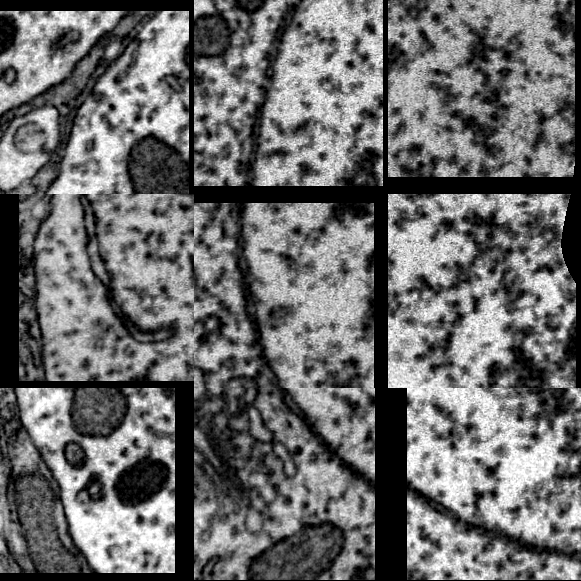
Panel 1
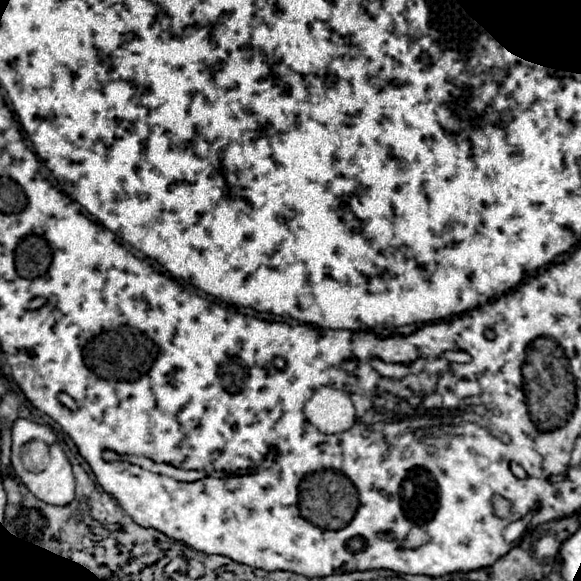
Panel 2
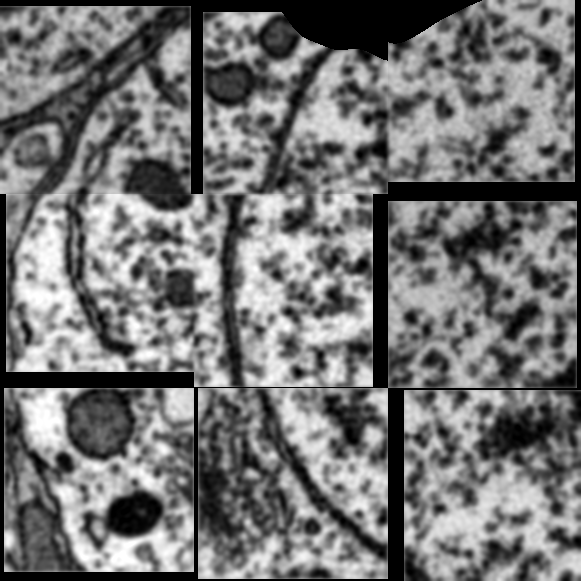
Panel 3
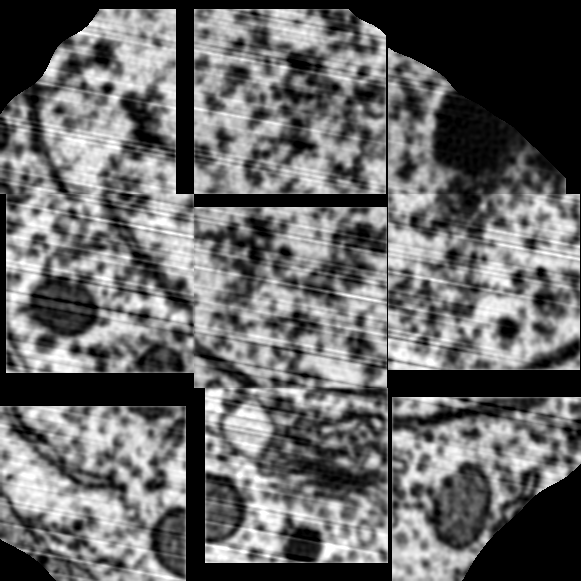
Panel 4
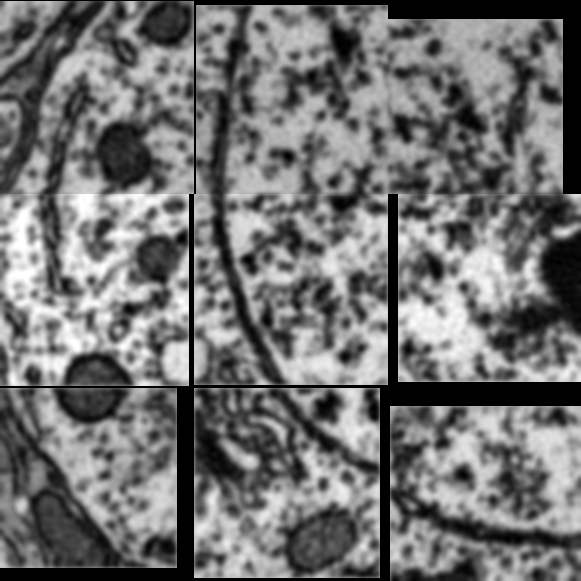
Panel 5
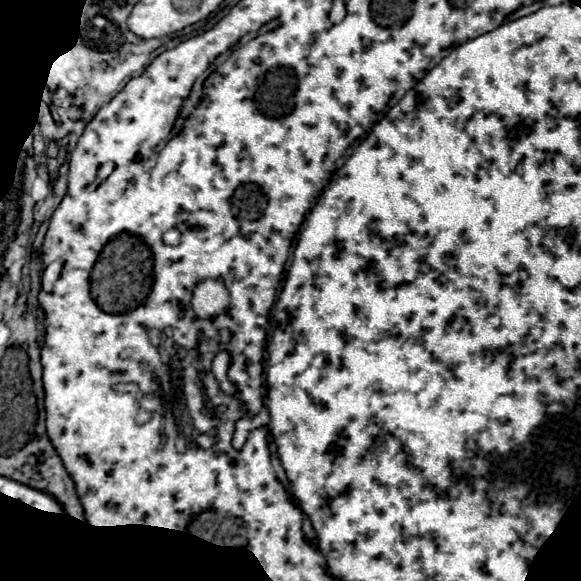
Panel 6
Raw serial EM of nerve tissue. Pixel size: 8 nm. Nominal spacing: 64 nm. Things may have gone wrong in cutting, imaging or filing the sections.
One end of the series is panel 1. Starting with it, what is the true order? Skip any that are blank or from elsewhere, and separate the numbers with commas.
1, 2, 3, 4, 5, 6

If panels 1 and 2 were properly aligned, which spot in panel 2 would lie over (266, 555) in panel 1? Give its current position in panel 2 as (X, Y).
(527, 414)

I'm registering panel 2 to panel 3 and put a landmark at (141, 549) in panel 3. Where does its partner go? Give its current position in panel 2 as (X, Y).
(458, 504)

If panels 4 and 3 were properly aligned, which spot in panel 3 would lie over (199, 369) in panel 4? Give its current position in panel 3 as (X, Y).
(211, 320)

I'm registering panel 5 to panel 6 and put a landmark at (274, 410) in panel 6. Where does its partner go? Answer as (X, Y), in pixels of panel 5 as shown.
(300, 409)

